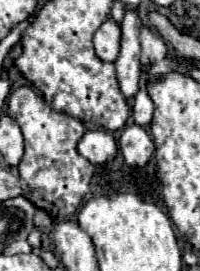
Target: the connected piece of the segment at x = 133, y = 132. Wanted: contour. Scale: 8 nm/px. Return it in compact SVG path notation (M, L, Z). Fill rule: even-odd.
M130 125L122 131L120 151L128 165L146 165L150 155L154 153L154 141L142 125Z

